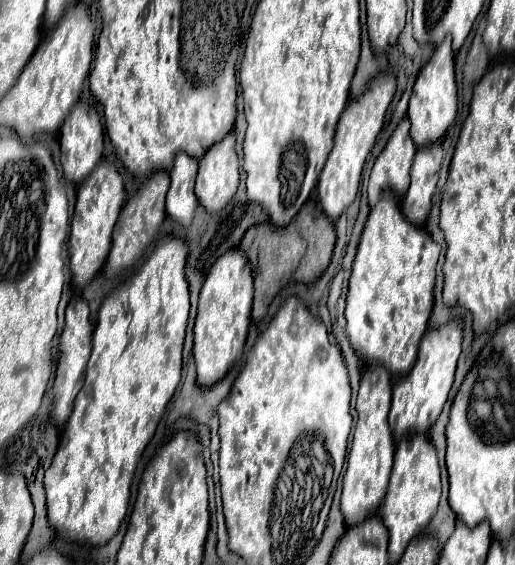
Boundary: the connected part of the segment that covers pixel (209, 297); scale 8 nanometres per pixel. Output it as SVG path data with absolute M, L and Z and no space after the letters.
M232 249L216 259L212 269L206 275L206 281L200 291L200 305L198 317L194 325L194 361L198 369L196 383L200 387L212 387L228 369L240 359L250 325L250 311L252 311L252 269L248 265L248 257L240 249Z

